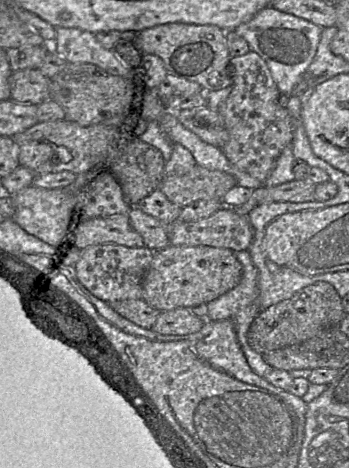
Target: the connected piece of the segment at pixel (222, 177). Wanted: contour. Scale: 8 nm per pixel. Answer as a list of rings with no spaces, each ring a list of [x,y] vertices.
[[[196,164],[182,176],[165,175],[160,190],[177,206],[184,208],[200,200],[223,200],[226,193],[237,186],[236,178],[218,170],[208,170]]]

